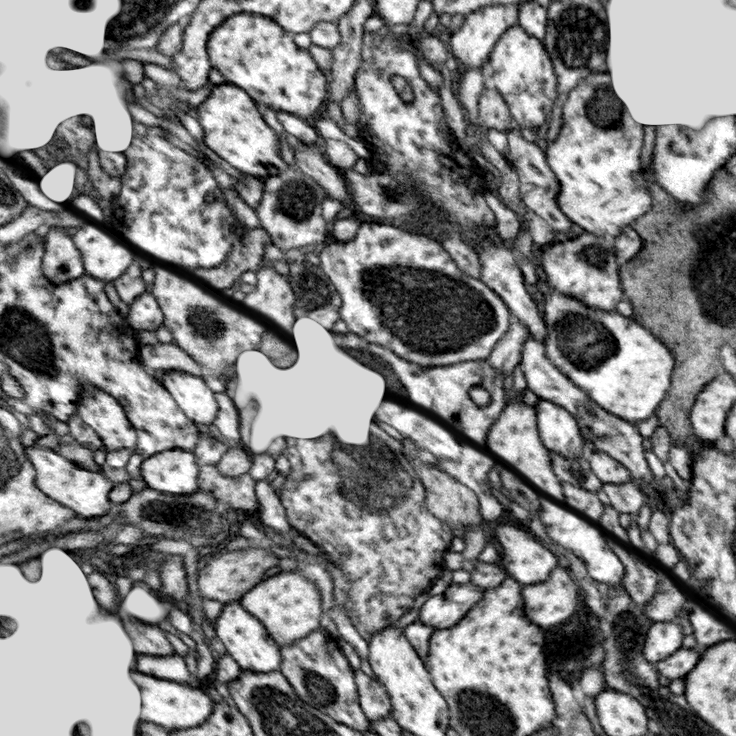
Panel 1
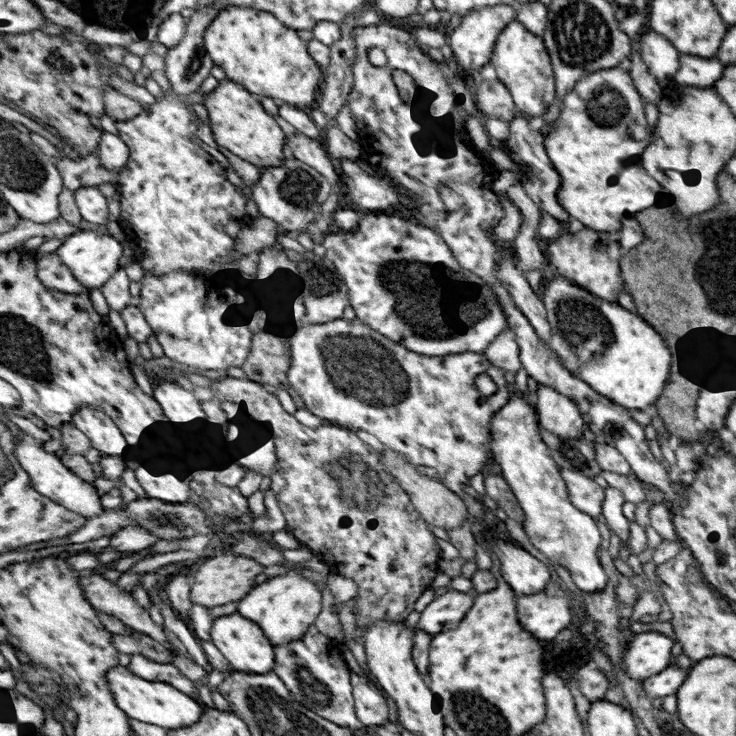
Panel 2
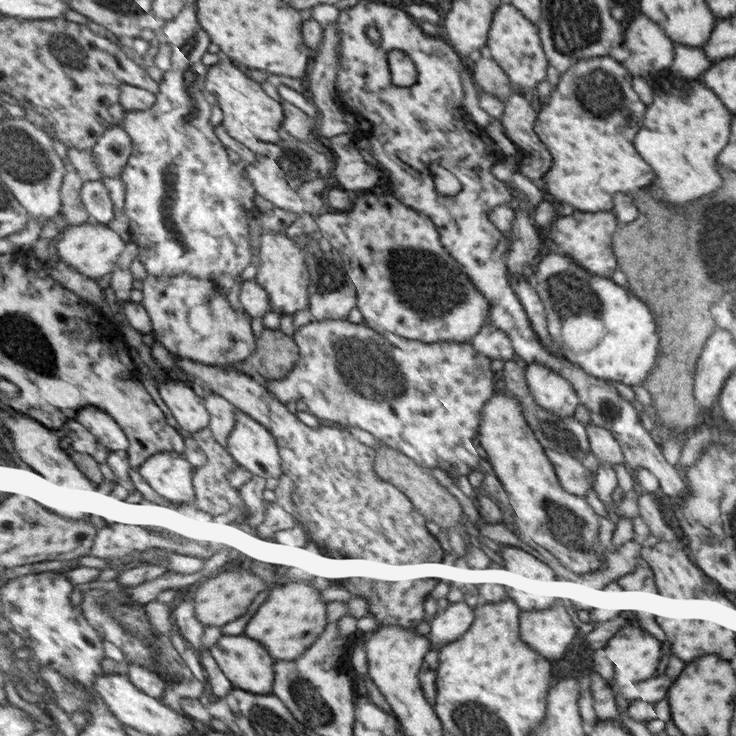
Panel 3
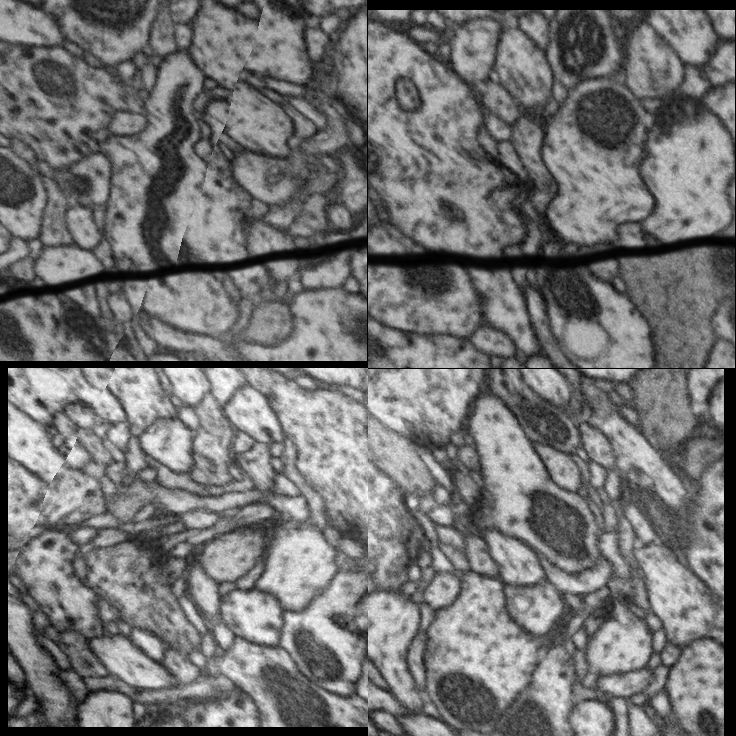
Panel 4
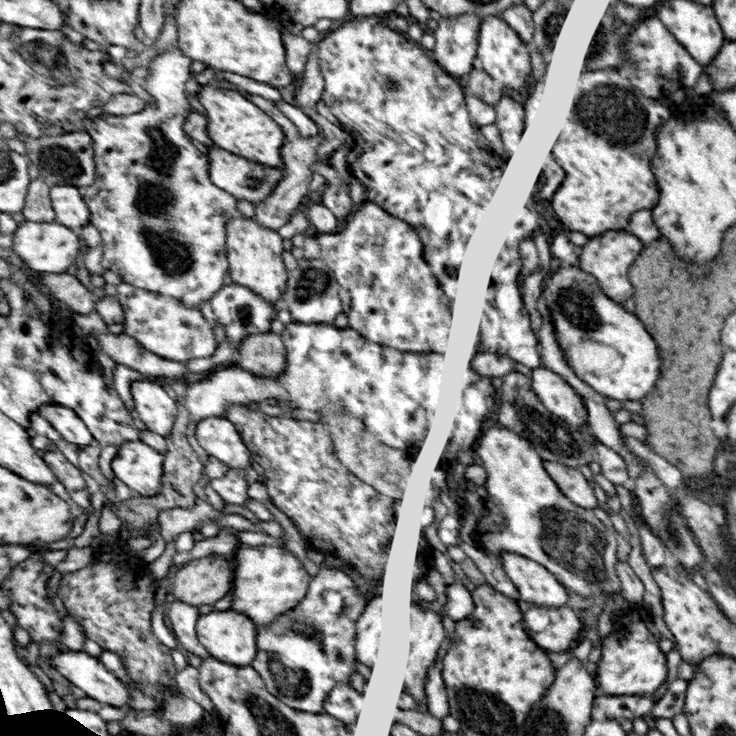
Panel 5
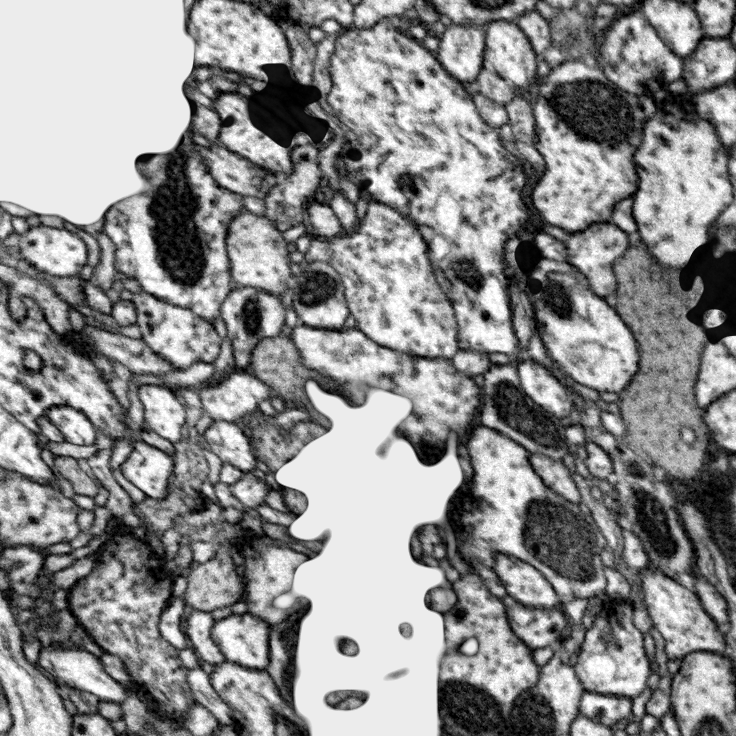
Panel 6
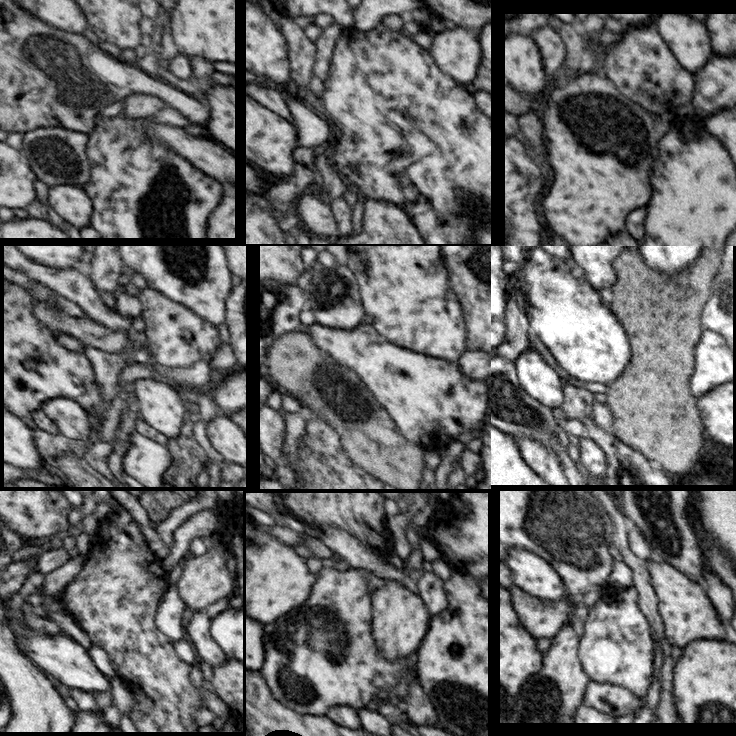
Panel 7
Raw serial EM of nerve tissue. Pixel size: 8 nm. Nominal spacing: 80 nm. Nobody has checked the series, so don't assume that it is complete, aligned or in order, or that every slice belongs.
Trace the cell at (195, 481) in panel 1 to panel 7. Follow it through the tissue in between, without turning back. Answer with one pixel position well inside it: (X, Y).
(147, 461)

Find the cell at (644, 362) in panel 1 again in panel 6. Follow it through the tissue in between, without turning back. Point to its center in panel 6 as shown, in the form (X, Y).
(593, 346)

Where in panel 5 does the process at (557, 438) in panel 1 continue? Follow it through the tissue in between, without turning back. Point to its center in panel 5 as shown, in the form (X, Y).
(554, 395)

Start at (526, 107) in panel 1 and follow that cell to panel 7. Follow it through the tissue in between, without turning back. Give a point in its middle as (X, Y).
(519, 65)

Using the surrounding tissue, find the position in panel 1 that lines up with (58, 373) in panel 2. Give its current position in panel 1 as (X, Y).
(64, 364)

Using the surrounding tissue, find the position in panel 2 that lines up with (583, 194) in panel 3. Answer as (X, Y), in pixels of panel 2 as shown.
(587, 213)

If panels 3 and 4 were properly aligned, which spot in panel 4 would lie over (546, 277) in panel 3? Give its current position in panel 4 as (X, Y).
(552, 275)

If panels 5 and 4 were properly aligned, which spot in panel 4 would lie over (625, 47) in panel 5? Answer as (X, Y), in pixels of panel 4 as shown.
(614, 50)

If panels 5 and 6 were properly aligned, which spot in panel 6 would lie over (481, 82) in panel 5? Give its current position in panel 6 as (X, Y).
(492, 86)

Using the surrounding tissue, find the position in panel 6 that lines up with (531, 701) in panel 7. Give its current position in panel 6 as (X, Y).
(522, 714)

